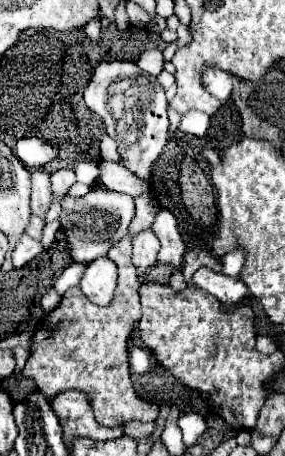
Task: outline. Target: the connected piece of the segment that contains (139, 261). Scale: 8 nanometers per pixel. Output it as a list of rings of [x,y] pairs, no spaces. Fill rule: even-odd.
[[[150,229],[140,233],[140,235],[136,235],[134,251],[132,251],[132,261],[134,261],[136,271],[138,271],[140,277],[148,275],[156,267],[158,251],[160,251],[160,243],[158,243],[156,235]]]

